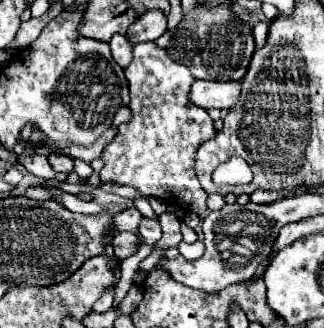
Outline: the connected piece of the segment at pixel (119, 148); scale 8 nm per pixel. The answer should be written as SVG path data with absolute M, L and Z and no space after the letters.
M140 43L134 47L134 59L126 67L126 79L130 83L128 109L132 111L132 119L118 127L114 141L102 151L104 167L100 171L100 185L108 181L130 185L146 197L158 197L168 205L202 215L208 193L194 173L194 157L204 141L216 137L216 129L206 109L190 105L192 73L172 61L164 47Z

